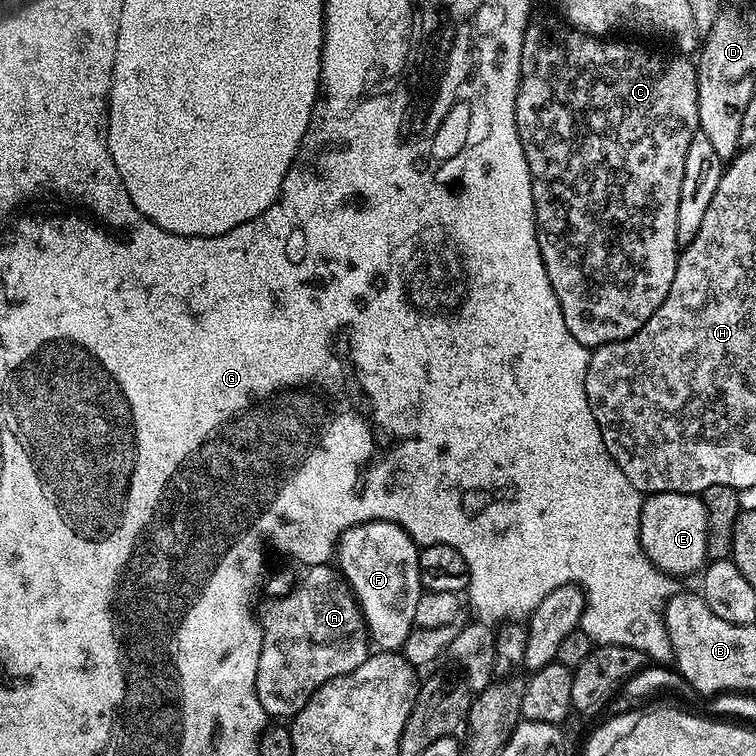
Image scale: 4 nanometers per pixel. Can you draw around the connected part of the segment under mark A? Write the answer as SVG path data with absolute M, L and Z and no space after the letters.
M331 563L311 564L299 574L300 581L284 596L285 602L293 604L296 609L291 612L290 609L284 608L279 612L278 609L272 608L262 616L264 637L262 654L258 654L256 693L258 702L262 702L262 710L266 710L270 718L296 716L323 684L342 674L350 674L350 670L358 670L358 666L362 666L362 662L366 662L370 655L368 627L363 613L360 612L360 604L347 580Z

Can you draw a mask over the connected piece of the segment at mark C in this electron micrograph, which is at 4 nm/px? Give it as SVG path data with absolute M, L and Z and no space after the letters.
M536 22L529 23L524 41L522 42L522 62L520 63L520 85L518 86L518 98L515 102L515 128L518 130L520 145L526 158L526 166L530 166L530 182L532 183L532 193L534 194L534 214L536 215L536 237L538 246L542 254L542 262L546 266L546 274L550 278L550 286L560 303L562 318L566 322L566 330L578 338L588 349L595 350L601 348L603 344L613 344L619 340L629 340L642 326L646 326L648 319L662 306L666 294L670 294L670 282L674 282L674 270L678 259L678 198L682 198L682 174L686 170L686 150L690 150L690 142L700 127L698 122L698 86L696 85L696 64L687 55L675 54L676 56L663 56L660 52L651 52L648 48L643 48L640 44L627 44L620 38L601 38L590 36L586 32L577 32L571 26L564 28L543 28Z

